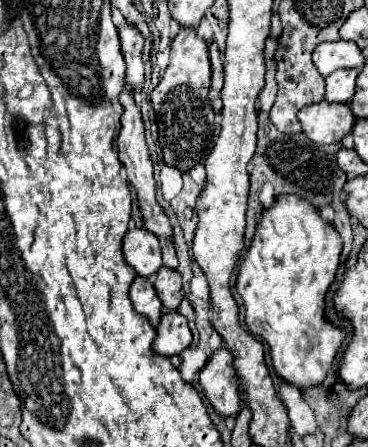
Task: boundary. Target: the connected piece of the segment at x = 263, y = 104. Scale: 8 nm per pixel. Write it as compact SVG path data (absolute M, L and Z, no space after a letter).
M275 63L273 65L267 65L267 73L265 73L265 89L261 91L259 95L259 109L269 113L271 107L273 107L273 101L275 101L275 95L277 95L277 81L275 81Z

